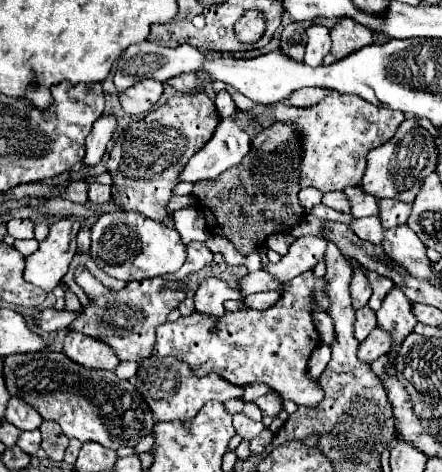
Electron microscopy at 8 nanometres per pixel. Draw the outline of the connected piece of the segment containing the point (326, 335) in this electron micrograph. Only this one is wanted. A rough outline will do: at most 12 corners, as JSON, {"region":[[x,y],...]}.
{"region":[[315,311],[313,321],[325,345],[335,339],[333,319],[325,311]]}

